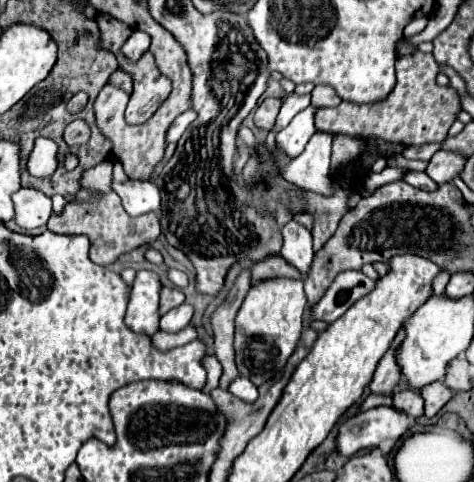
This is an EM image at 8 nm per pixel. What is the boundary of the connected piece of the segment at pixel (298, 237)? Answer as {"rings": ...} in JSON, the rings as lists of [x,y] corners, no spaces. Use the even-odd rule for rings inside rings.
{"rings":[[[290,221],[286,227],[282,227],[284,245],[282,245],[282,257],[300,271],[302,279],[308,275],[308,269],[312,267],[314,251],[312,251],[312,235],[302,225],[296,225],[296,221]]]}

